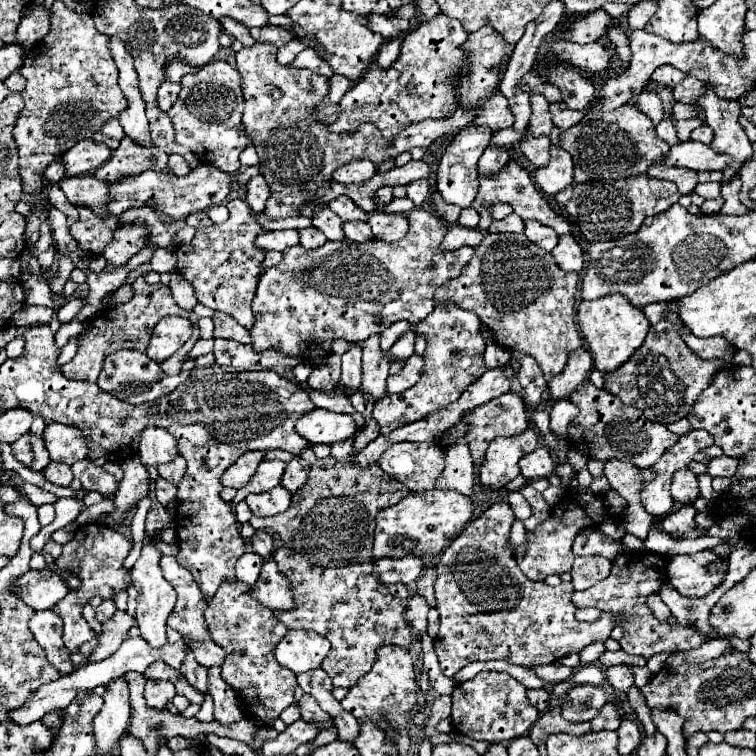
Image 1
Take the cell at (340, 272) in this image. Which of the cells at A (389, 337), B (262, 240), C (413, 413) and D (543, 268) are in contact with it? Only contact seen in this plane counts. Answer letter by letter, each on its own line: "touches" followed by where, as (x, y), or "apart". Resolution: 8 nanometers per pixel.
A: touches (397, 321)
B: touches (290, 247)
C: touches (426, 317)
D: touches (454, 277)

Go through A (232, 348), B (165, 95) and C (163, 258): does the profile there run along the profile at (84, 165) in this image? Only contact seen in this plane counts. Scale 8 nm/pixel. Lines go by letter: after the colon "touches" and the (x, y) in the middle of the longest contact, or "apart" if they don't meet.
A: apart
B: apart
C: apart

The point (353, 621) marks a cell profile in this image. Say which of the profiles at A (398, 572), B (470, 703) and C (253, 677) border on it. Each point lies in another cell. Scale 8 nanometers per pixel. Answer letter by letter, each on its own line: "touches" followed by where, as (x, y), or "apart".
A: touches (382, 581)
B: apart
C: touches (278, 619)

